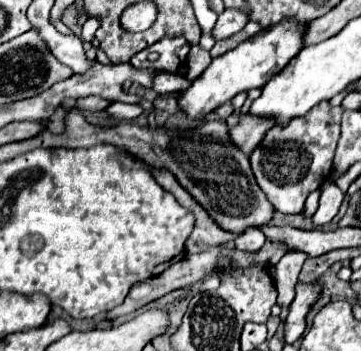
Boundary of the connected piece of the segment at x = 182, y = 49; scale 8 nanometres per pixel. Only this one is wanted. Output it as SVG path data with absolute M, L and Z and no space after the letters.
M184 37L160 39L158 43L146 47L136 53L130 63L138 69L164 69L174 71L174 67L182 67L190 53L190 43Z

